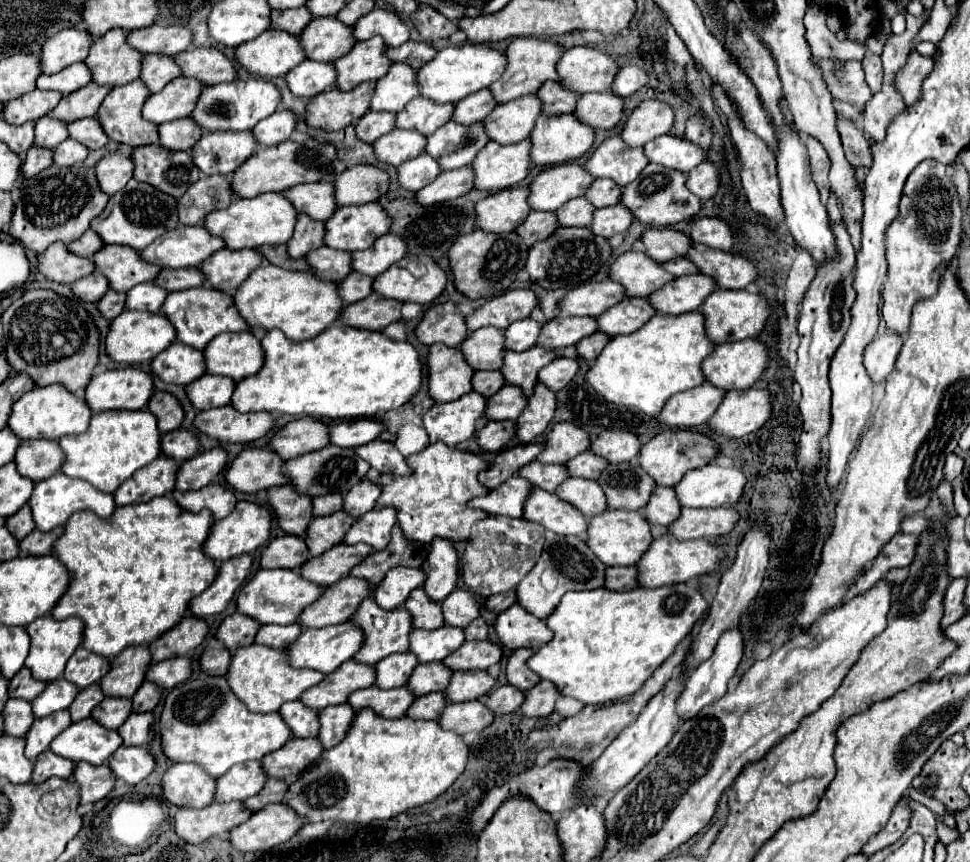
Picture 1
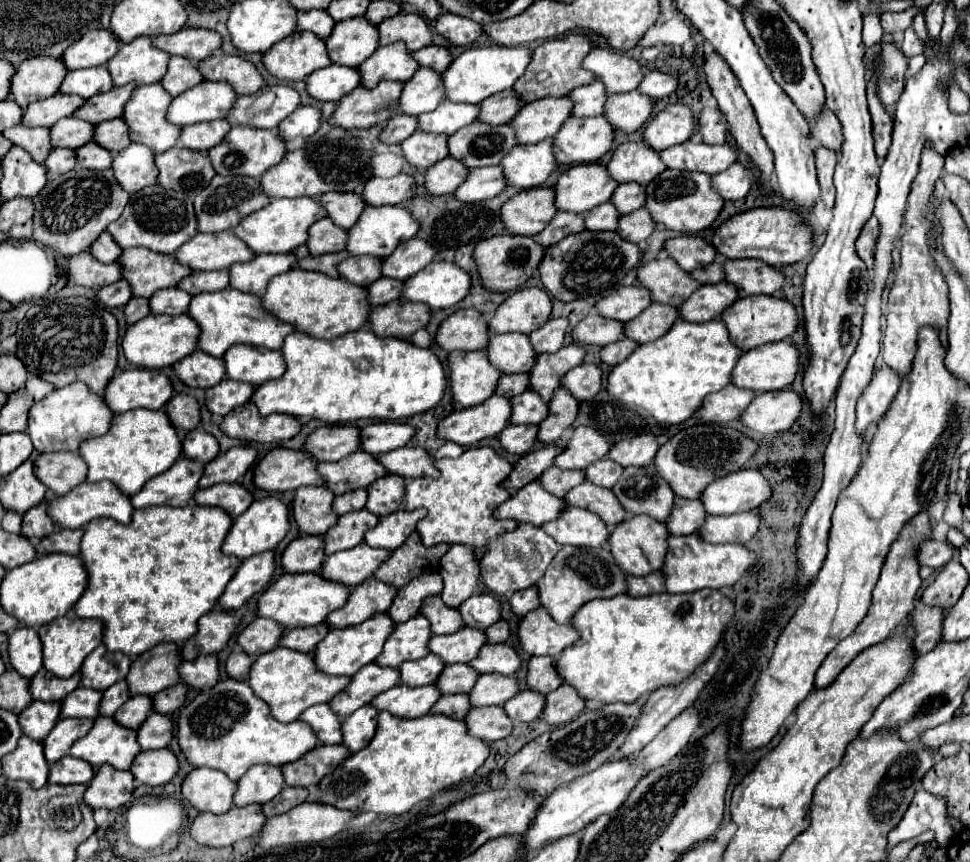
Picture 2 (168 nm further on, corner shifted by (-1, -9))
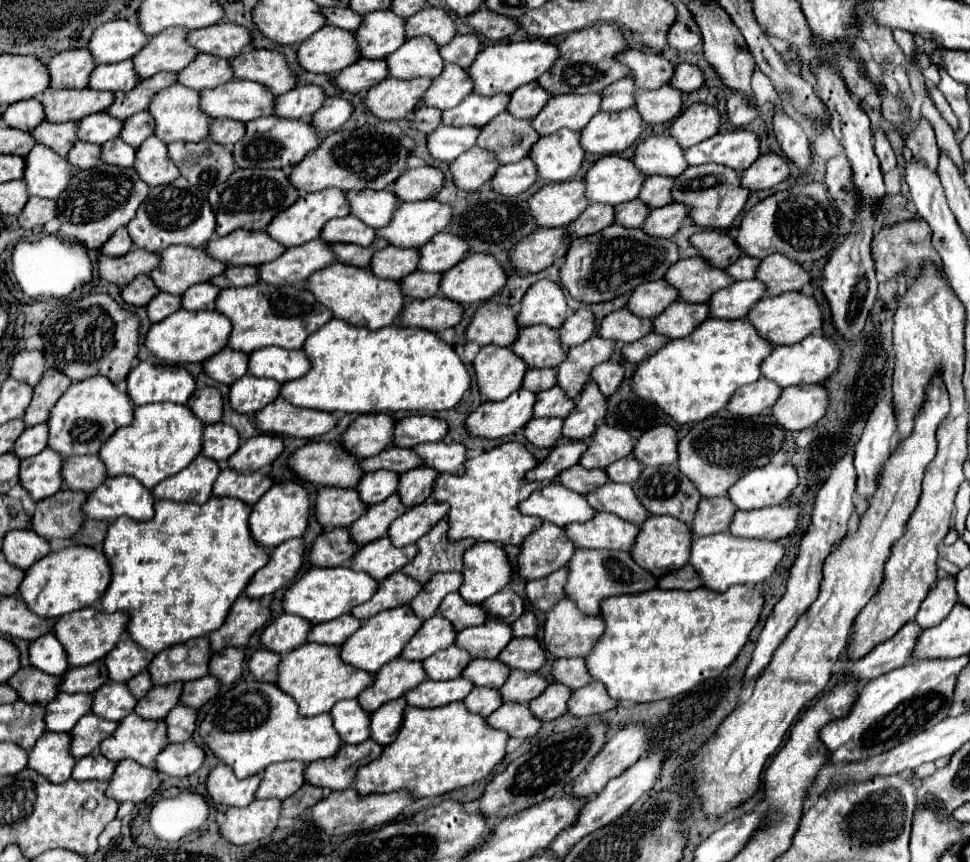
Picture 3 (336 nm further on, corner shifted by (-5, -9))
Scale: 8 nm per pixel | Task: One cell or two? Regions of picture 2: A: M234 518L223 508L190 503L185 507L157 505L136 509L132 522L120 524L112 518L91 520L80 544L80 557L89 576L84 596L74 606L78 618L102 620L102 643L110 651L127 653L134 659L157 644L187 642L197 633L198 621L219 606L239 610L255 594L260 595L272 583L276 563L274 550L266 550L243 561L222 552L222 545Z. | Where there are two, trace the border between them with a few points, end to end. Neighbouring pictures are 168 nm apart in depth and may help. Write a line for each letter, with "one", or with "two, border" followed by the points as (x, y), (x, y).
A: two, border (242, 561), (218, 597), (218, 605)

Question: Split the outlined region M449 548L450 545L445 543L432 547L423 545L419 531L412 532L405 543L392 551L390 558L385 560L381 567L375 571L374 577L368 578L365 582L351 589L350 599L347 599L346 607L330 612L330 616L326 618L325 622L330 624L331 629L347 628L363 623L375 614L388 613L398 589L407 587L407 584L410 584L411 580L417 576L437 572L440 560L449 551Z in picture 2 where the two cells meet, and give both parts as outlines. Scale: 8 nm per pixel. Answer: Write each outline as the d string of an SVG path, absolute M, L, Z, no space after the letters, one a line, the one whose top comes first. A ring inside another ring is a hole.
M414 531L402 546L392 551L390 558L375 571L374 578L394 588L407 587L417 576L437 572L440 560L449 548L445 543L432 547L423 545L419 531Z
M374 577L368 578L351 589L346 607L330 612L325 622L330 624L331 629L347 628L363 623L375 614L388 613L397 592L398 588L390 584Z

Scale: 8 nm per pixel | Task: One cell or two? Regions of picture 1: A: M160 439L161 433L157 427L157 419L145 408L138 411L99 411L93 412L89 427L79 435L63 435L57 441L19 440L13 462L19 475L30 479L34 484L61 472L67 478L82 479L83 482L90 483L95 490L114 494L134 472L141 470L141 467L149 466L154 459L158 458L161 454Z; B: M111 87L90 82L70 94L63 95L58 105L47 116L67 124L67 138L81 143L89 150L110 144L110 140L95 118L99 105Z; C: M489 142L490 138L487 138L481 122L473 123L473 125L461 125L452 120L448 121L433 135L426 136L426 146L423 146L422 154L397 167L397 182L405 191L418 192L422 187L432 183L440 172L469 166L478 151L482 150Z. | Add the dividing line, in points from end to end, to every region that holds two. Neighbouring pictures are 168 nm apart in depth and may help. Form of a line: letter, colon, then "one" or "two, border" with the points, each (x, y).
A: two, border (57, 441), (57, 445), (62, 451), (62, 462), (58, 467), (59, 471)
B: two, border (94, 117), (78, 118), (67, 124)
C: two, border (423, 152), (426, 152), (437, 163), (441, 171)

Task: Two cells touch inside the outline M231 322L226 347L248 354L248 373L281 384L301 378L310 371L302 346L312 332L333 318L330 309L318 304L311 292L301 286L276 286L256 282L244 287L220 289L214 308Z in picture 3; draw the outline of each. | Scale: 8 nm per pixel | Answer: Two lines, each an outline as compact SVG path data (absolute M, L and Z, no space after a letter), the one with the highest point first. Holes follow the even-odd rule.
M256 282L244 287L220 289L214 308L231 322L226 347L247 353L275 346L284 350L302 349L305 340L333 318L330 309L318 304L311 292L301 286L276 286Z
M275 346L254 350L248 355L248 373L281 384L301 378L310 371L310 360L302 349L284 350Z

